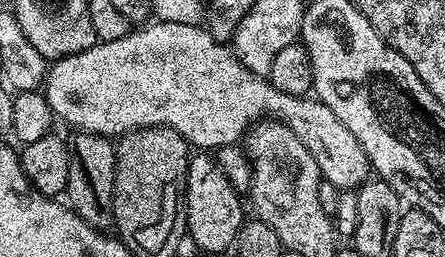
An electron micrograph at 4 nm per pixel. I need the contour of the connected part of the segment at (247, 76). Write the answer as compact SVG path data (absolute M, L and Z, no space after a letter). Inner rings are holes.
M157 20L131 30L123 38L115 38L115 42L92 44L79 54L52 61L47 68L43 91L54 117L74 124L78 133L120 138L137 128L170 128L197 150L218 150L225 145L236 145L257 121L270 116L295 130L299 142L311 150L324 183L334 184L342 190L356 190L371 176L369 159L363 146L359 146L359 138L335 118L331 106L312 95L292 96L283 94L283 90L275 90L265 76L247 70L232 47L220 44L204 26Z

